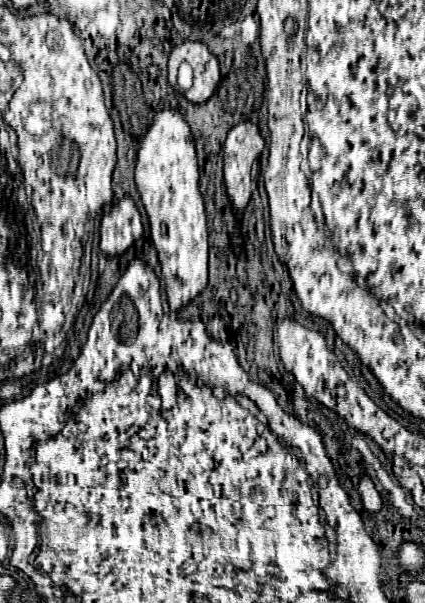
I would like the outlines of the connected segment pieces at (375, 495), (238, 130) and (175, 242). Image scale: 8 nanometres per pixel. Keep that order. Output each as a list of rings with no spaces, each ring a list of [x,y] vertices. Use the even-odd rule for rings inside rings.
[[[367,474],[361,478],[357,490],[361,496],[364,510],[369,513],[377,513],[383,508],[382,497]]]
[[[249,120],[233,126],[223,144],[225,186],[239,218],[251,198],[251,164],[259,158],[263,148],[265,140],[259,128]]]
[[[163,108],[155,114],[137,152],[135,182],[149,216],[151,238],[163,274],[169,274],[165,278],[169,306],[171,310],[179,310],[207,286],[207,216],[199,192],[193,134],[179,110]]]

